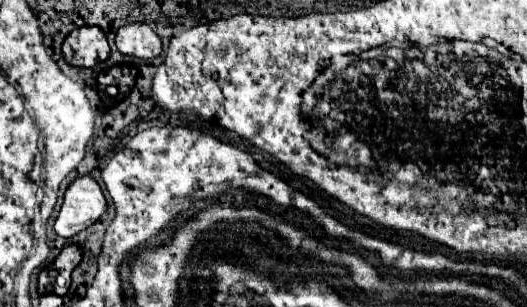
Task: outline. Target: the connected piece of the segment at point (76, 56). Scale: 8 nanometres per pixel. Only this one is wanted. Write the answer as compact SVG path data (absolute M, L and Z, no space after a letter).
M84 26L74 30L62 44L62 56L70 66L92 68L104 62L110 54L106 34L98 26Z

